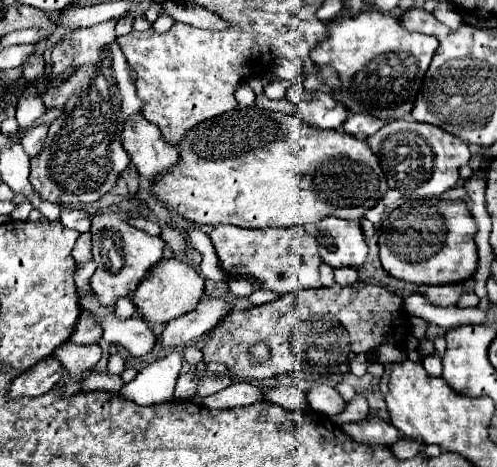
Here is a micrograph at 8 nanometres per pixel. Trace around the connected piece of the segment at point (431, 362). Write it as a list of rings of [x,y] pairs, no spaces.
[[[429,355],[423,359],[423,367],[431,373],[431,375],[441,375],[441,357],[439,355]]]

